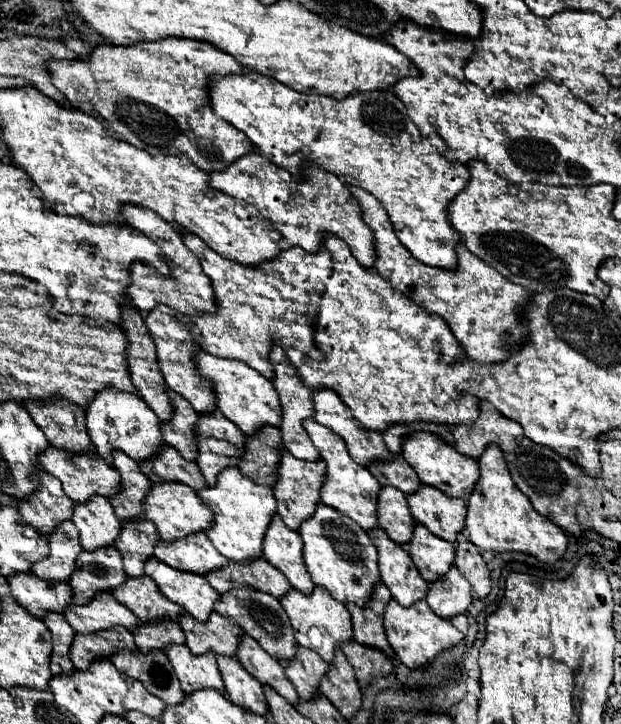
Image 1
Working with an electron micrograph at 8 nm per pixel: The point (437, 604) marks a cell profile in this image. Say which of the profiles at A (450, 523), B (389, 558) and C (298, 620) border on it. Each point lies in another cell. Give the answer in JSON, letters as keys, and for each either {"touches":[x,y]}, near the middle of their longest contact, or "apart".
{"A":"apart","B":{"touches":[427,591]},"C":"apart"}

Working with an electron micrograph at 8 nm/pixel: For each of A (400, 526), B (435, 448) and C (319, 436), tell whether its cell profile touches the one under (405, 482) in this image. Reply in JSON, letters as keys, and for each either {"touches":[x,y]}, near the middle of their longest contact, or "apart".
{"A":{"touches":[395,488]},"B":{"touches":[412,468]},"C":{"touches":[374,477]}}

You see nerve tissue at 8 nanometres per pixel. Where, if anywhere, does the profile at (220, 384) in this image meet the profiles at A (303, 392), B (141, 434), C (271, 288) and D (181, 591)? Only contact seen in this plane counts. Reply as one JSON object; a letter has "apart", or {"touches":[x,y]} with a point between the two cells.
{"A":{"touches":[279,402]},"B":"apart","C":{"touches":[237,360]},"D":"apart"}

